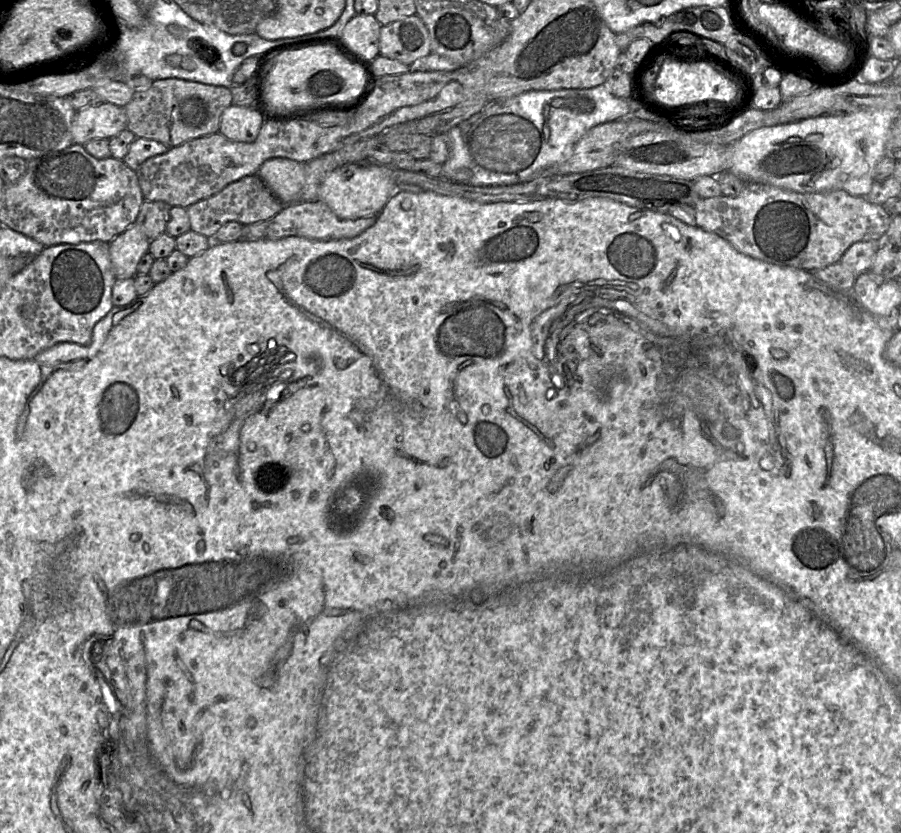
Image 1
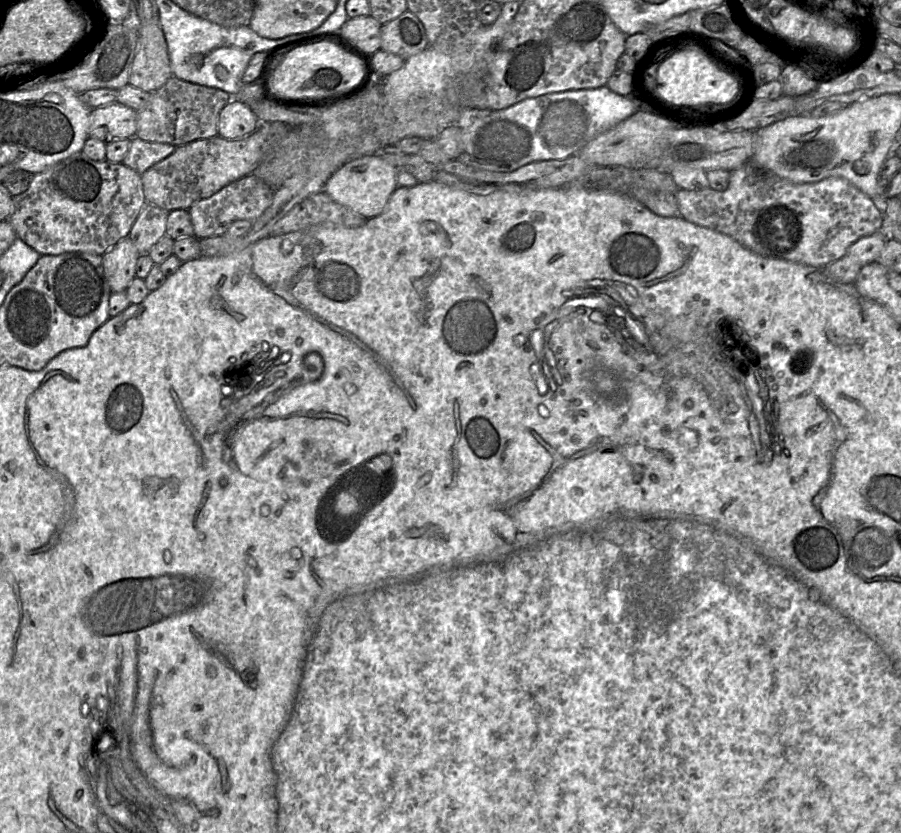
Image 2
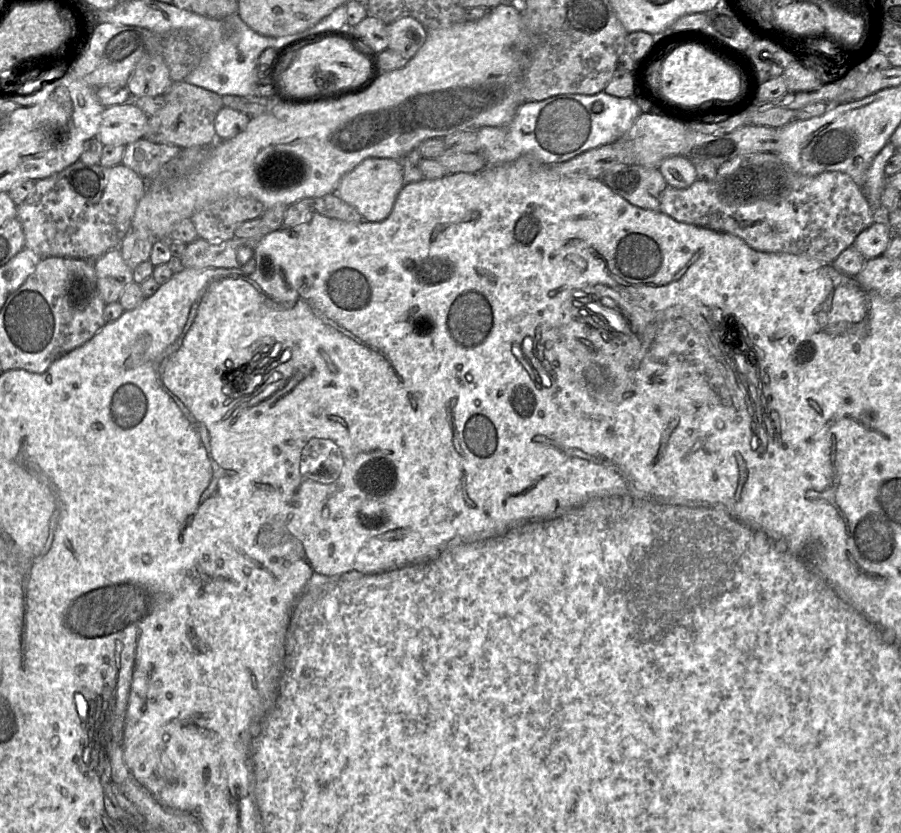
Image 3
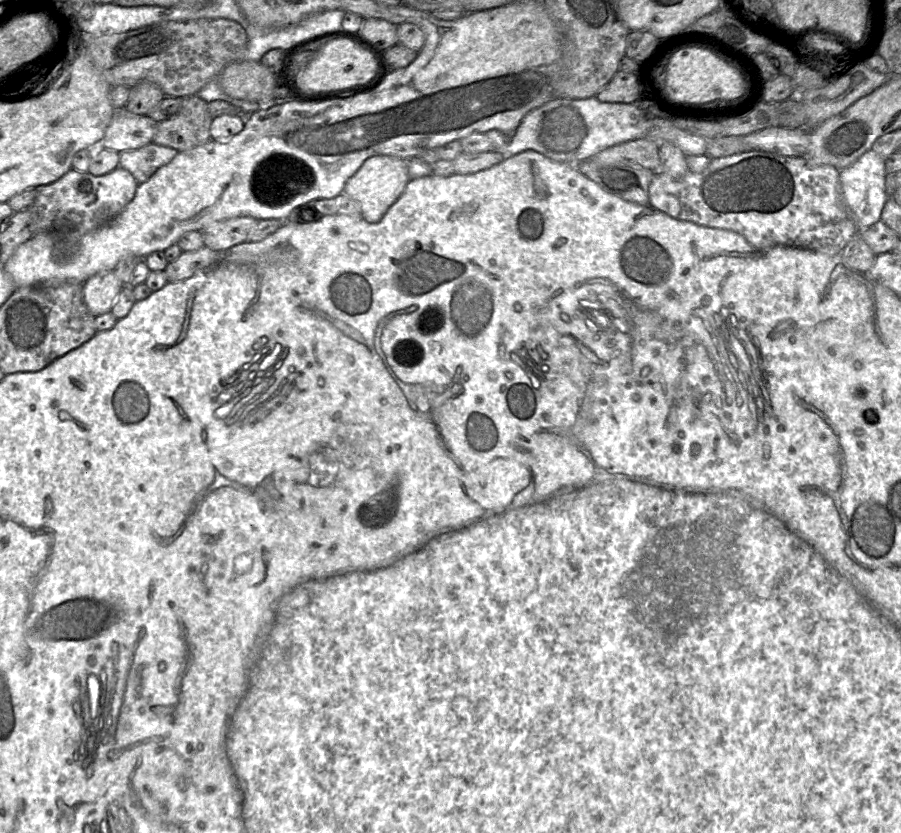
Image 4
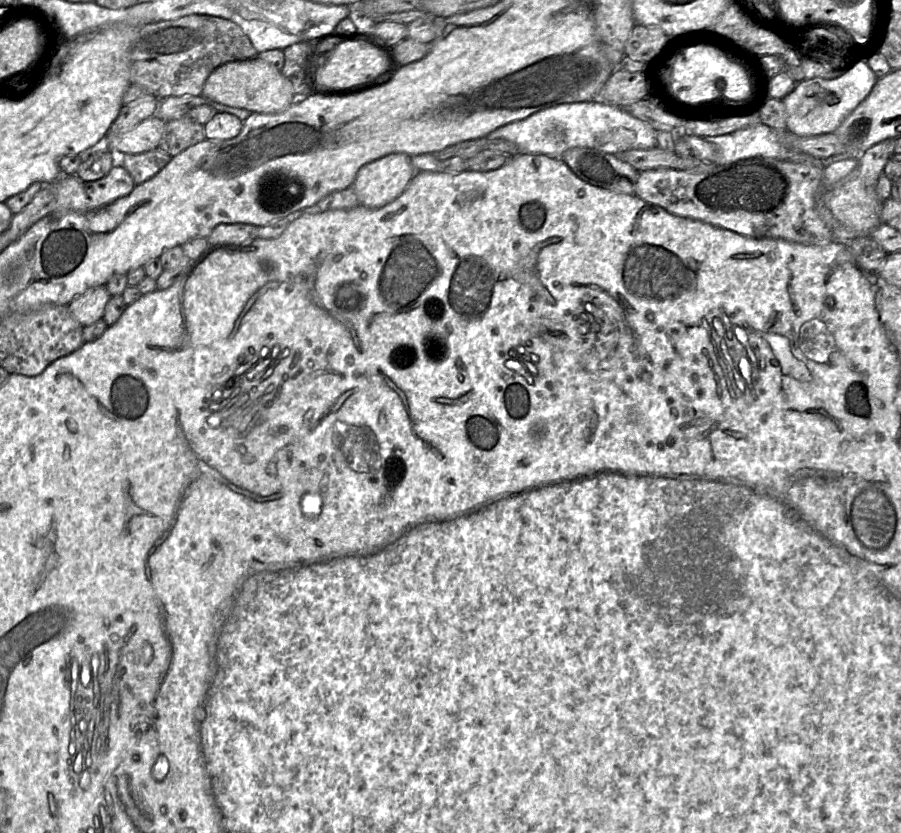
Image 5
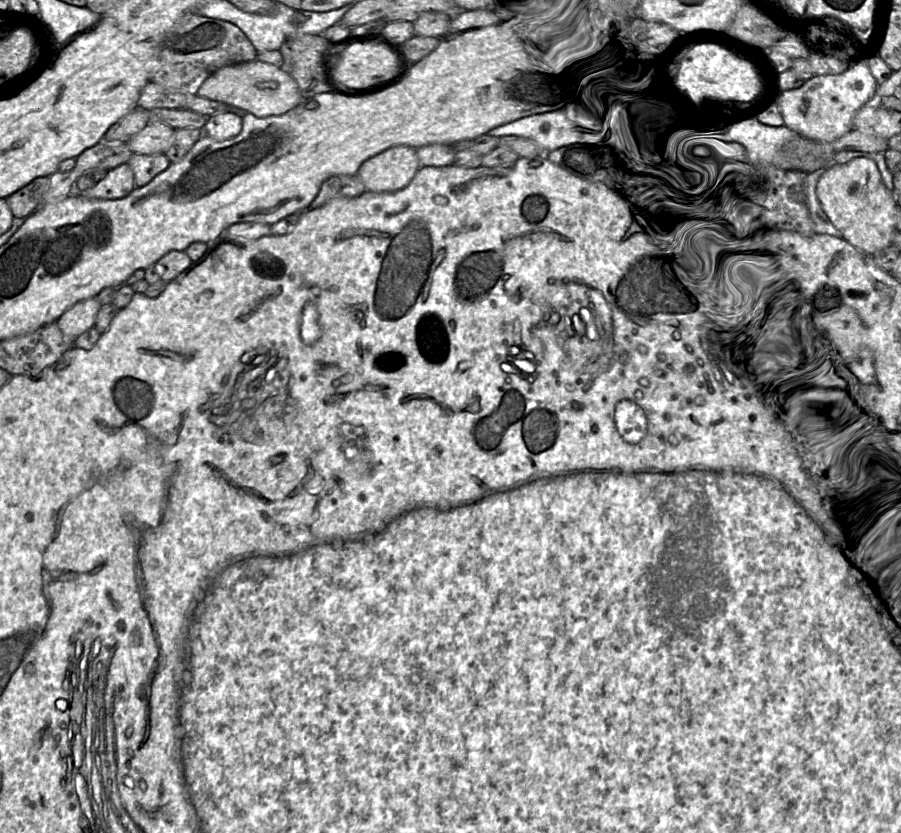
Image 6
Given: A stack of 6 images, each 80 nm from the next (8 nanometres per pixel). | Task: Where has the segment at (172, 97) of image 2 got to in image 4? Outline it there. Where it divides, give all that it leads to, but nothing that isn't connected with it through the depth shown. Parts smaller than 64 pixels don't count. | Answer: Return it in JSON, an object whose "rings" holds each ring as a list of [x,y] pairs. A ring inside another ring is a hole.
{"rings":[[[198,94],[183,97],[177,113],[157,122],[152,142],[186,151],[211,140],[210,126],[214,117],[207,105]]]}

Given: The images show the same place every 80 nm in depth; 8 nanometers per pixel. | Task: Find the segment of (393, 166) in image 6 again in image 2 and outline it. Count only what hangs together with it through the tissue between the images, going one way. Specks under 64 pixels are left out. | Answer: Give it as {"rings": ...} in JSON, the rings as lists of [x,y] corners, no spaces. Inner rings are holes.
{"rings":[[[367,155],[347,162],[327,180],[324,191],[336,202],[366,219],[383,212],[392,193],[398,187],[396,169],[379,155]]]}

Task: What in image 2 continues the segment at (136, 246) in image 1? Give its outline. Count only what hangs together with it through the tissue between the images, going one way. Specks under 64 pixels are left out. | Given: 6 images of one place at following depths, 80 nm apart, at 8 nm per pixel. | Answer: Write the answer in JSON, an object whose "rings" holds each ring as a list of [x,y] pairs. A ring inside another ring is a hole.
{"rings":[[[129,237],[121,239],[102,255],[104,276],[111,292],[126,290],[135,277],[135,268],[140,253]]]}

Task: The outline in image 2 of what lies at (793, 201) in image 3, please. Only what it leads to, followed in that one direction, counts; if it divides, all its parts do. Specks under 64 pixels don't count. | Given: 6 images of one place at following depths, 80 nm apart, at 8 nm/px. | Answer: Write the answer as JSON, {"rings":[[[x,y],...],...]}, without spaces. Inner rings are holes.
{"rings":[[[752,162],[731,171],[729,185],[724,191],[678,189],[674,196],[679,216],[686,221],[726,234],[759,255],[816,268],[824,268],[845,256],[848,248],[858,239],[884,229],[884,216],[879,207],[848,180],[831,176],[815,183],[798,184]]]}

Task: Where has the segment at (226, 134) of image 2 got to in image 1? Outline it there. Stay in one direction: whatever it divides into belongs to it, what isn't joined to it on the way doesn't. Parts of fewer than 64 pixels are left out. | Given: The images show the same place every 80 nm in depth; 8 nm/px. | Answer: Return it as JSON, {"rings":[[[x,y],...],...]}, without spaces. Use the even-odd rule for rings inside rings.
{"rings":[[[231,104],[222,113],[218,132],[233,141],[252,142],[262,125],[262,117],[255,107]]]}

